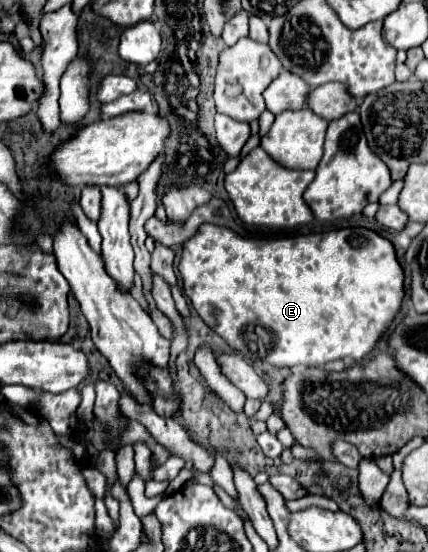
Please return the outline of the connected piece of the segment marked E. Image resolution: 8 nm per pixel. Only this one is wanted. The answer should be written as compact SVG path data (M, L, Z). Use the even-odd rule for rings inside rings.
M203 224L199 232L183 244L179 272L191 306L207 326L247 360L261 358L279 368L325 366L345 356L363 360L379 342L381 316L387 316L387 322L391 322L405 298L405 274L397 260L395 246L367 228L341 228L265 240L243 238L225 226ZM369 308L373 308L373 326L367 318Z

